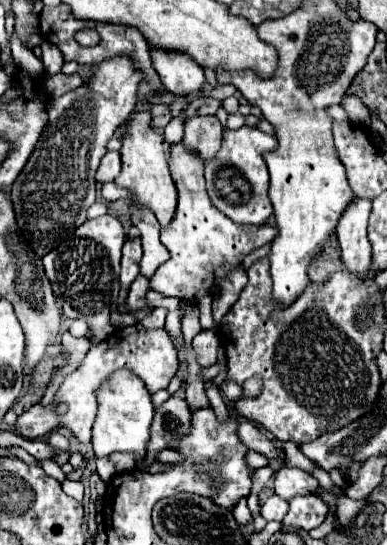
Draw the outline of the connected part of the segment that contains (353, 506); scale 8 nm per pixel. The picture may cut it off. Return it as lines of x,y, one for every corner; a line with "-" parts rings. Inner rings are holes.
340,492
340,496
338,496
338,508
336,508
336,516
338,516
340,524
348,526
352,522
352,518
354,518
354,512
360,512
362,504
364,504
364,500
350,500
348,496
344,496

